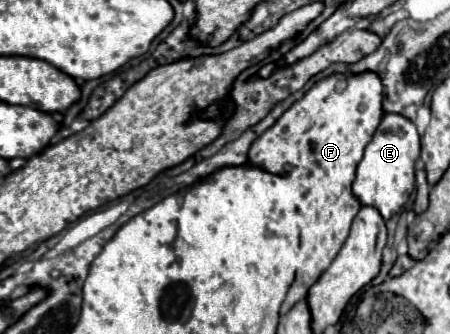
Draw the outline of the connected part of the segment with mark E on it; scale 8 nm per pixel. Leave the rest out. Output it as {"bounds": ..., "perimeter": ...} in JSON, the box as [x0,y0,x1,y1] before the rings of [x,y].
{"bounds":[352,113,420,219],"perimeter":[[[386,113],[364,149],[364,157],[358,163],[356,179],[352,185],[354,195],[362,205],[372,205],[384,219],[398,213],[414,191],[414,165],[420,157],[420,135],[412,121],[398,113]]]}

